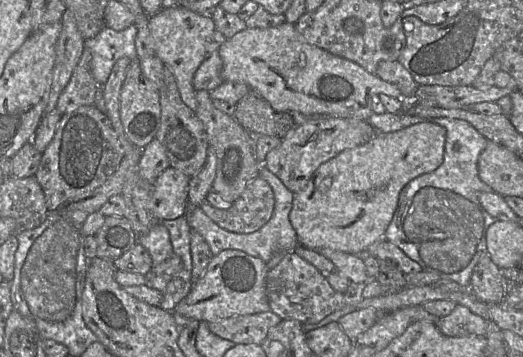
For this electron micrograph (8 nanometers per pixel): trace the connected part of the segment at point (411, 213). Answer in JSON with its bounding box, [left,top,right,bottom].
[367,113,497,286]

